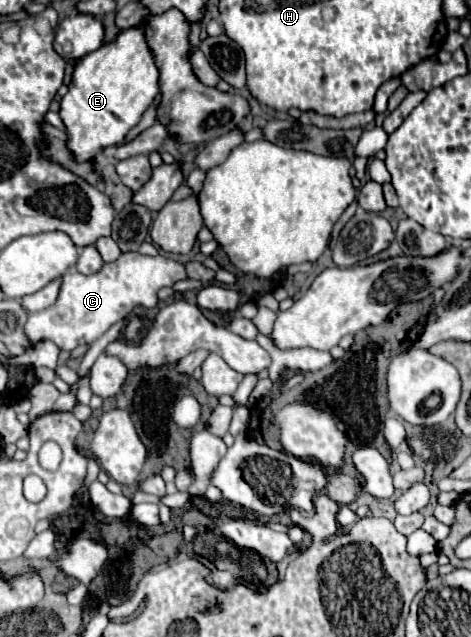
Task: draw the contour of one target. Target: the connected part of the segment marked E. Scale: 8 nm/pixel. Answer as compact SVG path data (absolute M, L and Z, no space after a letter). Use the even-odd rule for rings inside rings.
M137 28L123 30L115 42L109 42L79 60L69 92L63 96L59 108L67 134L65 146L75 162L93 162L105 148L119 144L141 120L157 94L159 72L149 54L145 36Z

